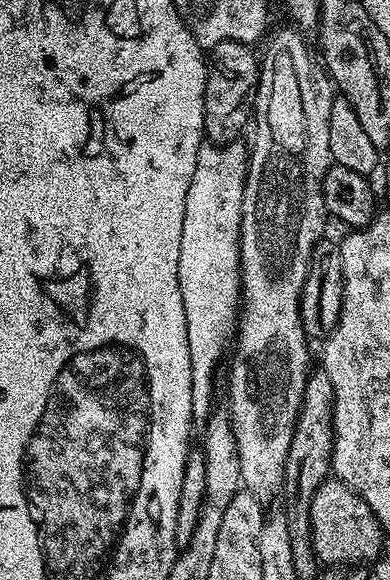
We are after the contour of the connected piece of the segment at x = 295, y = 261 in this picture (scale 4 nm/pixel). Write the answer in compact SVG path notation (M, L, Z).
M288 26L273 41L270 42L269 48L269 64L267 60L267 67L263 72L263 79L259 84L259 96L261 92L261 113L256 113L255 124L257 120L257 133L253 136L253 144L251 140L251 151L249 154L249 173L245 179L245 189L243 190L243 210L241 211L241 263L239 265L241 269L241 297L240 303L243 307L239 312L239 323L235 328L235 340L237 338L237 354L233 358L233 369L229 372L229 405L227 405L227 411L229 414L229 419L233 422L233 433L235 434L235 442L237 443L237 457L239 458L239 470L241 471L241 483L243 485L244 491L250 492L258 496L263 502L269 502L269 499L273 495L280 493L282 491L285 482L285 463L287 462L287 456L291 450L291 438L295 434L297 429L297 419L299 418L299 410L301 409L301 403L305 397L305 384L309 380L309 373L311 371L311 365L309 365L309 343L311 343L310 337L305 331L305 323L301 320L301 291L305 285L305 279L307 278L307 270L309 269L309 259L313 253L313 245L317 243L318 240L322 239L326 235L325 232L325 220L327 221L327 213L325 211L325 203L323 202L323 190L321 189L321 179L327 174L331 163L331 157L329 155L329 143L331 142L331 134L329 133L329 119L331 118L331 106L333 105L333 98L335 95L335 85L329 78L329 73L325 71L324 67L319 63L318 57L313 56L309 53L309 44L304 40L302 33L298 31L296 27Z

